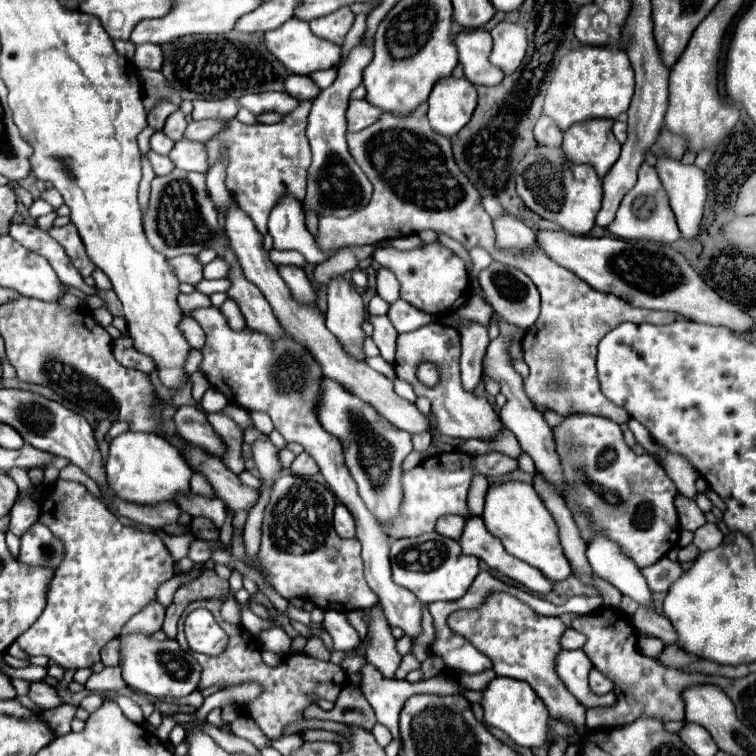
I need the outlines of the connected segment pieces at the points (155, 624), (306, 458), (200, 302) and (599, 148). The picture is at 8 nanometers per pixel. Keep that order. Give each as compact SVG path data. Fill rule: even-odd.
M152 601L146 609L142 609L138 615L134 615L122 629L122 637L128 633L146 633L152 635L162 629L164 621L164 607L158 601Z
M304 451L304 453L300 453L300 455L294 459L294 463L290 465L290 471L292 471L294 475L312 477L312 475L318 473L318 465L316 465L316 461Z
M194 291L194 293L190 293L190 295L184 295L184 293L182 293L182 295L178 297L178 303L180 303L182 311L188 313L188 311L198 309L198 307L210 307L210 297L202 295L202 293L198 293L198 291Z
M584 121L564 131L564 153L576 165L590 165L600 177L620 157L620 143L612 133L612 121Z

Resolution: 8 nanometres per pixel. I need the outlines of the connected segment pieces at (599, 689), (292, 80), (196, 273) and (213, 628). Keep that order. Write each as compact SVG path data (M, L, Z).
M592 669L590 671L590 689L596 693L596 695L604 695L608 691L612 691L612 681L608 681L608 677L604 677L604 673L600 673L598 669Z
M288 75L284 79L284 89L288 95L296 97L296 99L310 99L314 101L316 95L320 93L320 89L314 85L314 81L310 77L304 77L304 75Z
M180 255L168 261L176 269L176 277L184 283L196 285L202 279L202 269L204 265L196 259L196 255Z
M208 609L192 611L186 617L184 633L186 633L190 649L196 653L204 653L204 655L220 655L224 651L224 645L228 643L226 633L214 621Z

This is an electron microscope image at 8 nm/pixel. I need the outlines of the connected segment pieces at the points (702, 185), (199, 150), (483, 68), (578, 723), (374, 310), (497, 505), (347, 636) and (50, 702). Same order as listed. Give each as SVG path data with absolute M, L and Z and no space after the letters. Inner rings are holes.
M658 159L656 171L670 197L682 237L692 241L700 235L700 223L706 205L706 177L696 165L682 165L674 159Z
M184 139L176 141L176 145L168 157L176 165L176 169L182 169L182 171L206 173L206 169L208 169L206 149L202 143L196 143L196 141L184 141Z
M466 29L466 31L460 31L460 33L452 35L452 43L456 45L458 55L462 57L464 77L472 85L498 85L504 79L504 73L500 73L500 69L496 69L488 61L488 55L492 51L492 37L490 37L490 33L486 29Z
M494 593L480 609L452 613L448 623L452 631L466 637L492 661L496 675L526 681L542 699L550 715L566 719L580 735L584 733L586 707L582 707L576 697L568 693L560 677L554 673L554 659L560 651L560 637L566 631L566 625L558 617L540 617L528 605L522 605L516 597L510 597L508 593Z
M374 295L368 303L368 313L370 315L386 315L388 312L388 303L382 301L380 295Z
M506 481L488 485L482 519L486 529L502 541L508 553L526 561L528 565L534 565L536 557L536 569L540 569L550 581L562 581L570 575L570 565L558 539L558 527L530 483Z
M326 611L322 625L324 625L324 629L330 633L336 651L348 651L348 649L358 647L360 637L358 637L356 629L348 623L348 619L346 619L344 613Z
M34 681L34 683L30 683L28 697L30 697L36 705L40 705L40 707L44 707L44 709L52 709L52 707L62 705L62 699L58 697L56 689L50 687L50 685L46 685L44 681Z

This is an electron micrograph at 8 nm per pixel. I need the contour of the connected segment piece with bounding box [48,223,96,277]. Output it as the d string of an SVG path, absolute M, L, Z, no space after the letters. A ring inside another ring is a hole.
M68 223L66 227L54 227L54 229L50 229L48 233L66 249L68 257L72 259L74 267L78 269L78 273L80 273L82 277L92 275L92 271L96 269L96 265L94 265L94 263L90 261L90 257L86 255L84 243L82 243L82 239L80 239L80 235L78 235L78 231L76 231L76 227L74 227L72 223Z

